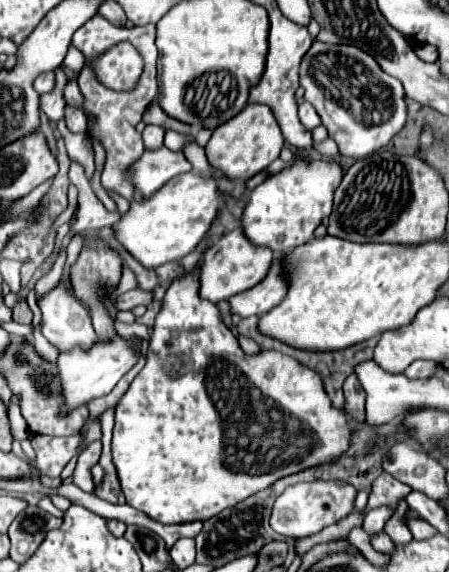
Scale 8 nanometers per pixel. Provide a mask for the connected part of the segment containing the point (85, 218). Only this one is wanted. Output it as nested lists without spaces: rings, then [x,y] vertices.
[[[72,162],[70,166],[70,182],[78,188],[78,213],[74,227],[64,237],[58,252],[66,249],[71,241],[73,233],[82,233],[94,228],[114,228],[116,224],[116,214],[118,212],[108,212],[102,202],[96,198],[90,182],[84,176],[84,170],[80,164]]]

